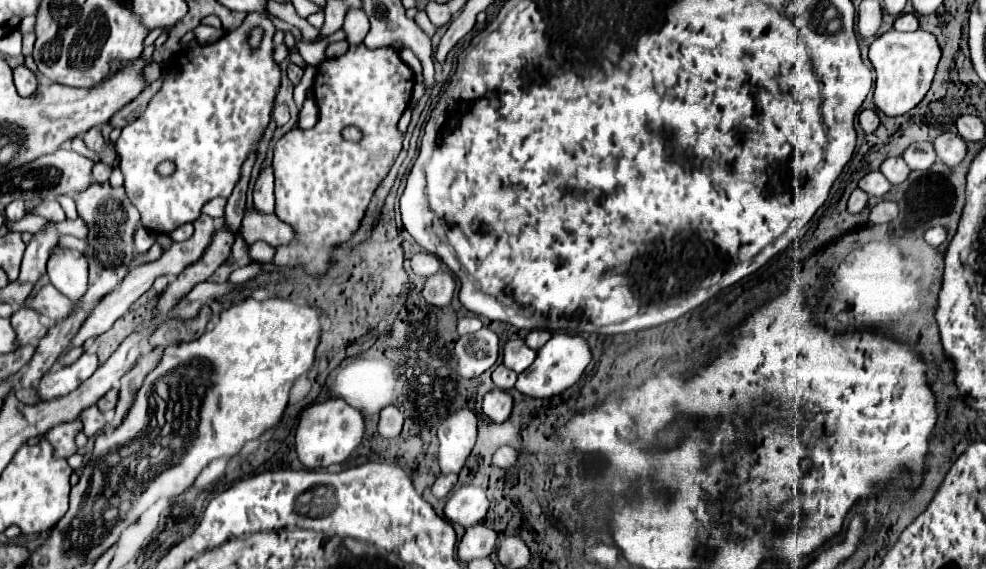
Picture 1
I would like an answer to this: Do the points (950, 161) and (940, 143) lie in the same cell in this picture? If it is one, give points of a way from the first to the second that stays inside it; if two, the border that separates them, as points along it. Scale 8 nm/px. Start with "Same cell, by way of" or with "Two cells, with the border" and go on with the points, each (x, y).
Same cell, by way of (945, 156)

